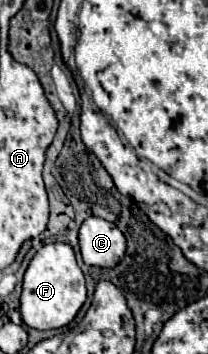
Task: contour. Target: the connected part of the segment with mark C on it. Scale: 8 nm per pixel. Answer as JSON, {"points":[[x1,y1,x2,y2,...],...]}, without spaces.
{"points":[[89,217,79,231,79,245,85,265,115,267,125,257,127,241,115,223,101,217]]}

